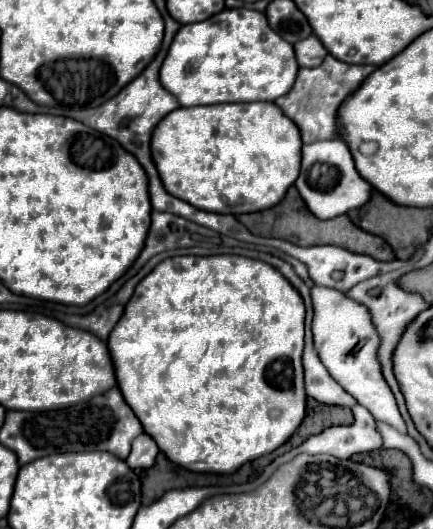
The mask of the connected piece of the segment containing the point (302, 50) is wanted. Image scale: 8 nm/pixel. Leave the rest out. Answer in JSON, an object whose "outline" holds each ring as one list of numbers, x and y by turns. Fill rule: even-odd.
{"outline":[[311,36,311,38,305,38,303,42,295,44,295,54,297,54,299,66,315,68,315,66,319,66,323,62,323,58,327,56,327,50,319,42,317,36]]}

